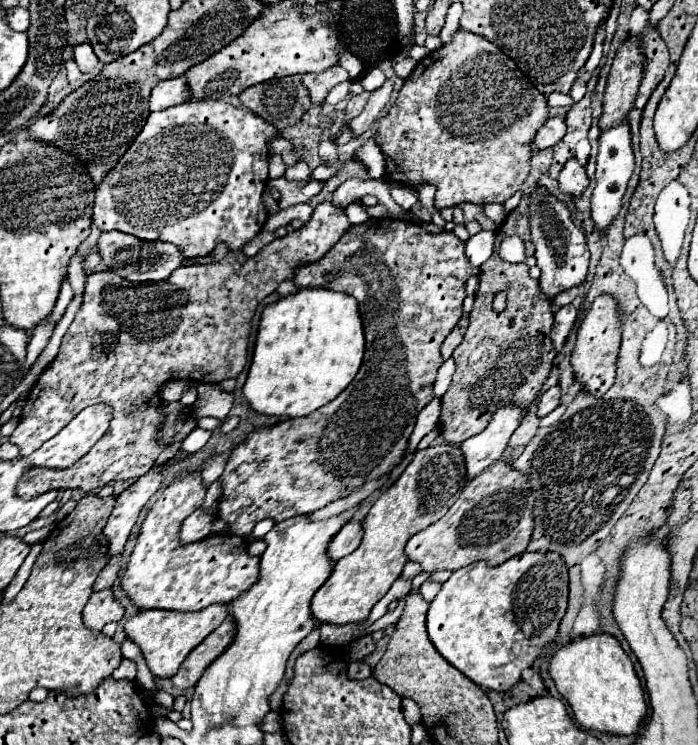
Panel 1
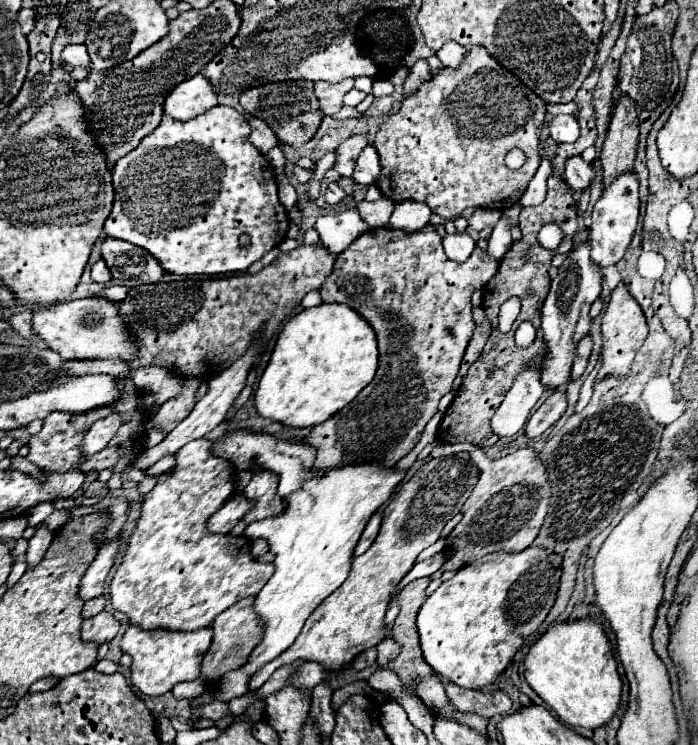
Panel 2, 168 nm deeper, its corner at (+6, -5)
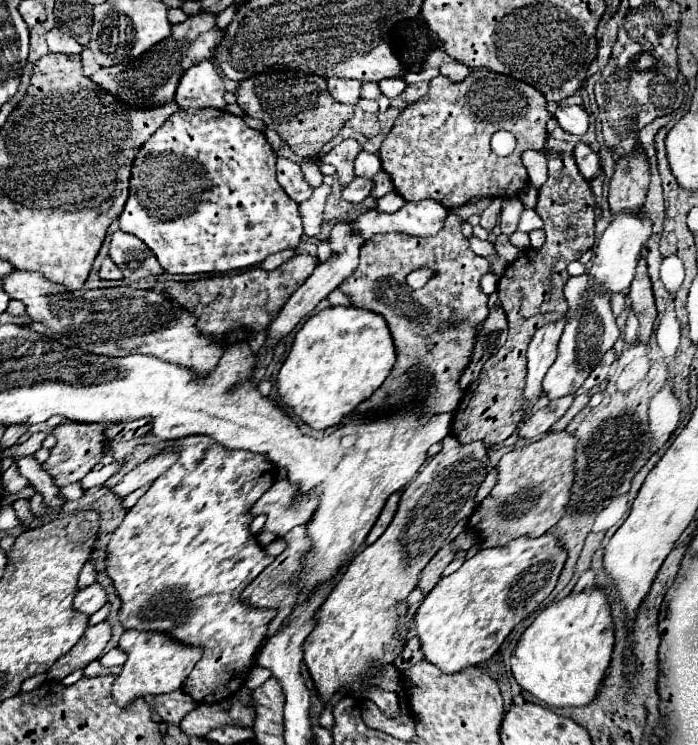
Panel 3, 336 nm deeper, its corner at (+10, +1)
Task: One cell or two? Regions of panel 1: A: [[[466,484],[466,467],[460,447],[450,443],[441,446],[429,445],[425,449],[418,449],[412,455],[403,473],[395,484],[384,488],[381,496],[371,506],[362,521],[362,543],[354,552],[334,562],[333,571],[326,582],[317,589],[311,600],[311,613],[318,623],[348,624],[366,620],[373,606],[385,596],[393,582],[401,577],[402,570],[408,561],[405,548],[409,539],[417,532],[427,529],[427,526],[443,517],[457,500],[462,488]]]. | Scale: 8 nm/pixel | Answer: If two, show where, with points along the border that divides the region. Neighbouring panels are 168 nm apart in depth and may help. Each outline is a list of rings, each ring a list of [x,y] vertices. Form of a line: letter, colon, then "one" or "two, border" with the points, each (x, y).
A: one

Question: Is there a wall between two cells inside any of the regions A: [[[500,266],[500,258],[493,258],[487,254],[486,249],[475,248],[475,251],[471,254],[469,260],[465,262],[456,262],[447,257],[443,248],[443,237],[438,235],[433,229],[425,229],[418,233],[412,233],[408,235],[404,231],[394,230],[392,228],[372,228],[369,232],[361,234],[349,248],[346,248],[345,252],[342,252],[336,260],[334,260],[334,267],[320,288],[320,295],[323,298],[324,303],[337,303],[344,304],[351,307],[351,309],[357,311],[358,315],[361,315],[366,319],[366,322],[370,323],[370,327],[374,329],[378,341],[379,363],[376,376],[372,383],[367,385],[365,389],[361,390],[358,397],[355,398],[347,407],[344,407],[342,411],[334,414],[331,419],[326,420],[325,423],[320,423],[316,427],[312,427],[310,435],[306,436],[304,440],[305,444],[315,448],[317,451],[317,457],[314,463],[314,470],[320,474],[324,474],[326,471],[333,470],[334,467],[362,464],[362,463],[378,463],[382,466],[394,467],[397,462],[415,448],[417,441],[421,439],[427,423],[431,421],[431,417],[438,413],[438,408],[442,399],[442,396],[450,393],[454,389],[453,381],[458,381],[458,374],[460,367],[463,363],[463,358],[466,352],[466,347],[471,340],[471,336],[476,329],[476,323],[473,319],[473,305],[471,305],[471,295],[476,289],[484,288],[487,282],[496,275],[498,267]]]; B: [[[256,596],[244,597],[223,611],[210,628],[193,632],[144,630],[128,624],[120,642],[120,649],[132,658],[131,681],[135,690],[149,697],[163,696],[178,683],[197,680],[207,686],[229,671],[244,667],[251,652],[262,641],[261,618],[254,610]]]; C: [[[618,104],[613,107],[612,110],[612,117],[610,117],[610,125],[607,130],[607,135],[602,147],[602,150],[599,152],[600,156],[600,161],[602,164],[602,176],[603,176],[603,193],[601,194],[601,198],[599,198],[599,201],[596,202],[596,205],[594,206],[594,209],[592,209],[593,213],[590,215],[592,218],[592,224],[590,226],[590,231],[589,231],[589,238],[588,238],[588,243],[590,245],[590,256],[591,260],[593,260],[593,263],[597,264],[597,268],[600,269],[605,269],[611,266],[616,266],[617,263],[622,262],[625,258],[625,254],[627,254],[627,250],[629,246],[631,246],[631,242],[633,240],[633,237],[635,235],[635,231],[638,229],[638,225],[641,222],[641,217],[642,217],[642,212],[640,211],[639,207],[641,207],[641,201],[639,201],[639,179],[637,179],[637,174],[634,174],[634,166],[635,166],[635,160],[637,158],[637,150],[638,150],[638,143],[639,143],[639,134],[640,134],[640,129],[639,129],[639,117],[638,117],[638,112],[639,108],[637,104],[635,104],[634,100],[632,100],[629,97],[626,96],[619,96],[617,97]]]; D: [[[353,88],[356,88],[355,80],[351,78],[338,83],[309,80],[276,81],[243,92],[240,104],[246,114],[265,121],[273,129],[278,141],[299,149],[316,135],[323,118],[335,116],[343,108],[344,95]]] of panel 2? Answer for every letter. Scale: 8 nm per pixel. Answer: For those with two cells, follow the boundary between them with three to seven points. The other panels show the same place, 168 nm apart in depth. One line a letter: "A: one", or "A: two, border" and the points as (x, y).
A: one
B: two, border (210, 627), (211, 641), (208, 650), (203, 655), (197, 679)
C: two, border (633, 173), (624, 172), (619, 174), (603, 187)
D: two, border (314, 82), (313, 92), (319, 104), (319, 109), (325, 116)

